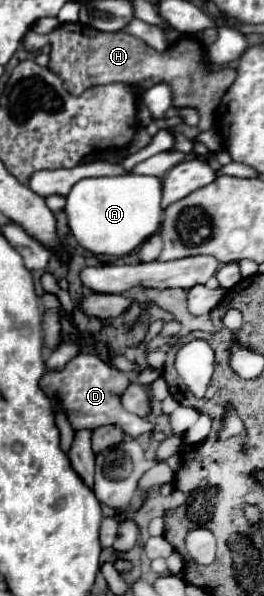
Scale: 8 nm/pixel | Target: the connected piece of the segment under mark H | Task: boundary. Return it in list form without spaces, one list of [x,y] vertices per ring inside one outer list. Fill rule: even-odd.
[[[64,23],[54,31],[40,35],[28,31],[22,39],[26,51],[40,51],[44,45],[50,45],[50,69],[64,81],[64,87],[70,95],[82,95],[92,85],[104,83],[138,83],[142,89],[152,87],[154,83],[166,81],[174,91],[174,107],[194,107],[200,111],[198,131],[208,131],[214,125],[214,109],[218,99],[230,87],[236,77],[236,69],[218,67],[208,69],[204,47],[194,35],[180,35],[166,51],[158,53],[148,47],[144,41],[136,39],[130,33],[102,33],[94,27],[82,23]]]

